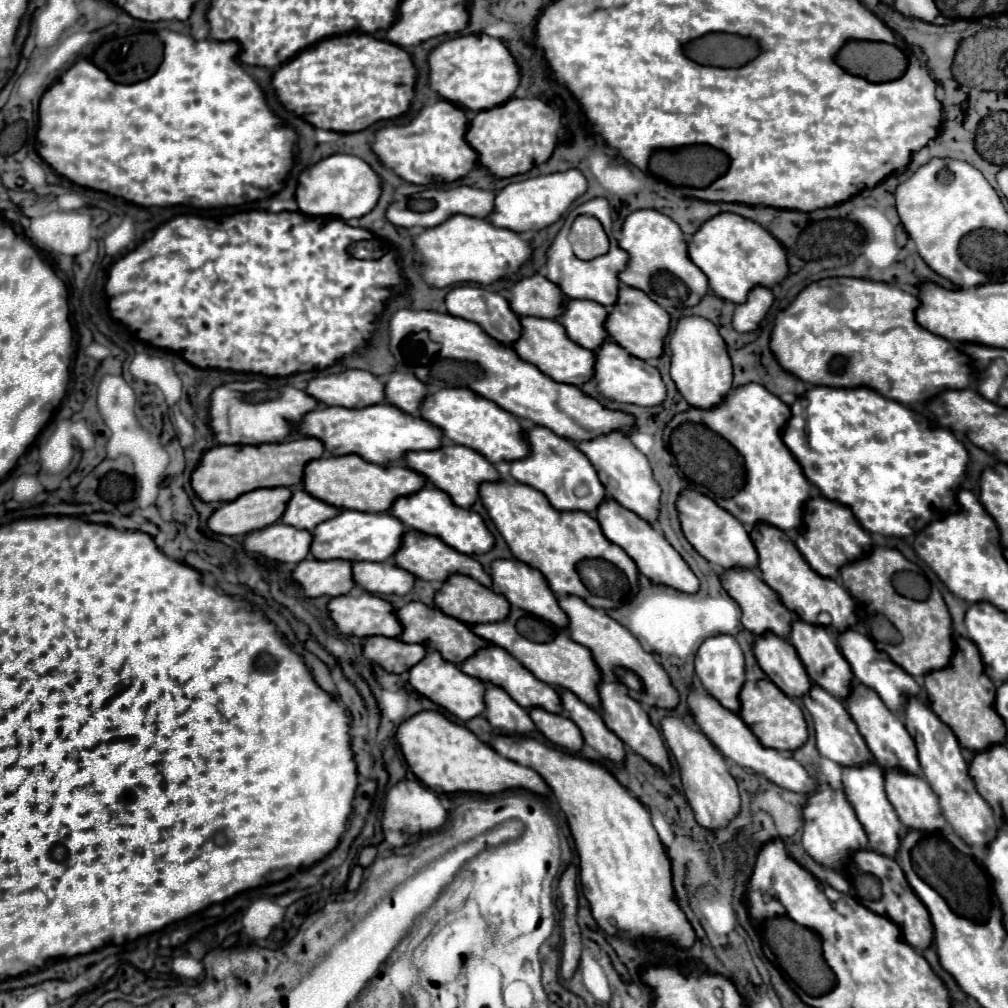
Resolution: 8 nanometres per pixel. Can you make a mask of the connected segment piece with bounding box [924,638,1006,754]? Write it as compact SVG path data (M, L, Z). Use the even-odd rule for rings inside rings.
M956 638L956 652L950 666L944 670L930 672L926 676L924 688L926 688L930 708L946 726L952 728L960 746L966 748L970 754L978 754L978 752L984 752L984 748L988 750L994 744L1006 742L1004 722L1000 722L1000 716L994 710L996 686L984 674L980 652L976 650L976 646L972 646L970 640Z

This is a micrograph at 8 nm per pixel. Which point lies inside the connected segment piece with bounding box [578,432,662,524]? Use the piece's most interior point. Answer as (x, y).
(625, 472)

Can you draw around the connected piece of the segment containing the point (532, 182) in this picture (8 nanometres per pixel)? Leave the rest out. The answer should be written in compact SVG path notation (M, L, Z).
M576 168L514 182L496 194L496 208L488 220L498 228L508 228L514 232L542 230L546 226L554 224L556 220L560 220L560 216L570 208L570 204L578 196L582 196L586 192L586 188L588 188L588 182L586 182L584 174Z

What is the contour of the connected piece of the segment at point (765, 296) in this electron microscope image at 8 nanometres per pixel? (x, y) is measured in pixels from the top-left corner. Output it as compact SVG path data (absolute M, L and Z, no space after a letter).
M756 286L750 294L748 300L744 304L738 304L734 310L734 328L738 332L754 332L758 328L758 324L762 322L762 318L766 316L766 312L770 310L774 302L774 296L768 288Z

